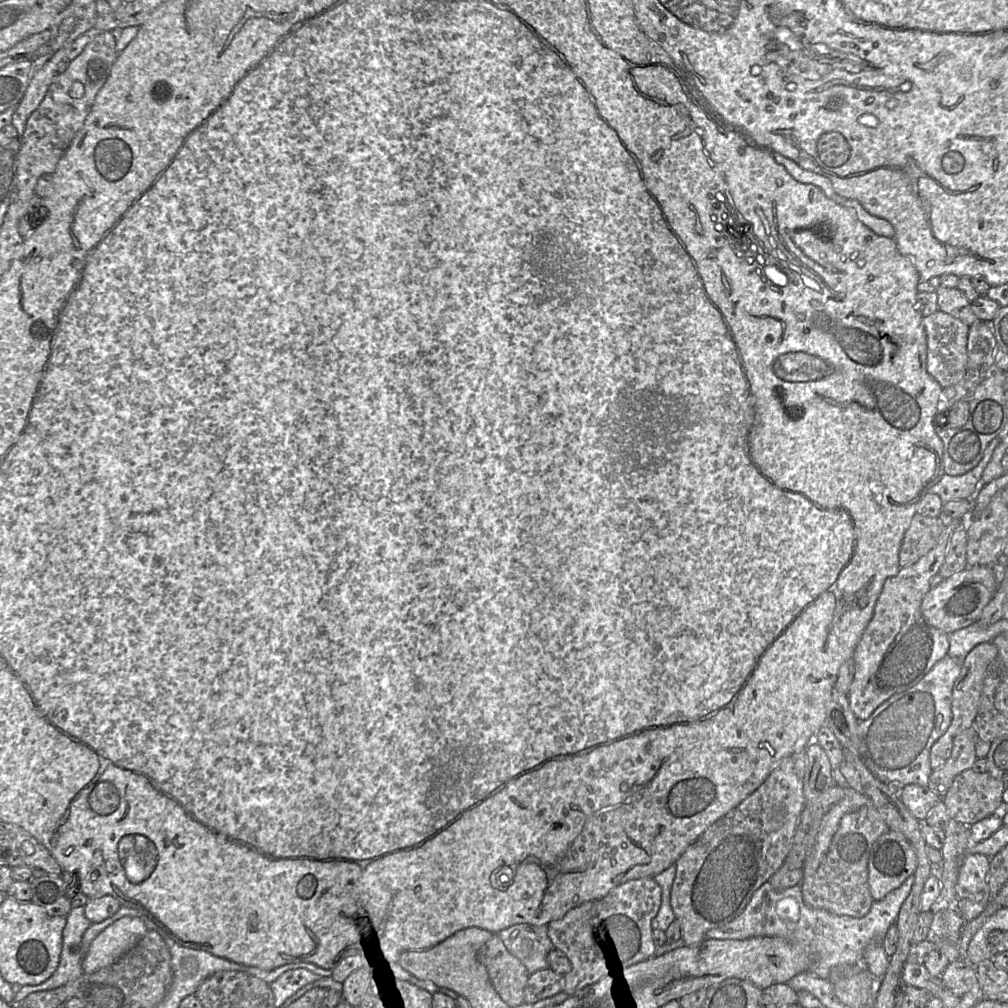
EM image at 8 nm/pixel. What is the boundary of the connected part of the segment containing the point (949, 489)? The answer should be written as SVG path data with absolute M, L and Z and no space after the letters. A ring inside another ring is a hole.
M996 437L988 444L982 459L973 469L959 476L944 474L929 492L937 494L943 504L953 500L972 499L977 483L998 444L999 438Z

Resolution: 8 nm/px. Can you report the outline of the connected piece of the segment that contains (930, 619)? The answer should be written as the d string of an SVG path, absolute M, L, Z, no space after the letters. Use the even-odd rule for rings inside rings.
M991 566L967 567L931 588L923 597L921 612L929 625L949 634L976 623L996 590L997 584Z

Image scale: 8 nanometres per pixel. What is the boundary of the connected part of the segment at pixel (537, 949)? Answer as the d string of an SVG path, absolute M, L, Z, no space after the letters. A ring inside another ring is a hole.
M517 924L494 935L498 935L507 950L533 974L549 968L547 956L554 947L547 930L547 925Z

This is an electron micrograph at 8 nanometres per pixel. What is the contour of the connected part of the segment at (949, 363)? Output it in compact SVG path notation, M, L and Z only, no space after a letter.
M941 310L923 317L923 326L927 336L927 372L942 388L959 383L964 378L967 369L969 326Z

